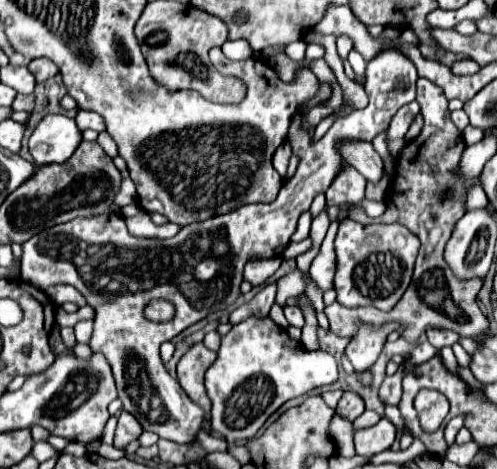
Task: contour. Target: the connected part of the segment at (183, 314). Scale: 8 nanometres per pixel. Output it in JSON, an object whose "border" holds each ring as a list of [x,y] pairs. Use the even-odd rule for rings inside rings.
{"border":[[[405,30],[397,40],[385,44],[365,68],[369,106],[337,118],[317,144],[311,144],[311,134],[303,128],[301,112],[295,114],[287,140],[301,160],[295,176],[283,182],[277,200],[271,204],[245,204],[229,214],[185,226],[169,240],[135,238],[129,234],[123,216],[109,214],[57,224],[21,244],[23,282],[35,288],[43,288],[43,284],[71,284],[95,310],[89,348],[101,352],[111,364],[123,408],[139,420],[143,430],[155,432],[159,438],[177,444],[195,442],[205,420],[205,410],[183,392],[175,378],[171,378],[159,356],[159,346],[211,312],[221,312],[231,306],[241,294],[239,284],[243,282],[243,266],[251,256],[271,258],[283,254],[301,212],[309,210],[315,194],[325,192],[327,186],[331,186],[335,174],[339,174],[343,166],[343,158],[335,146],[337,140],[359,138],[371,142],[389,128],[391,118],[401,106],[415,100],[415,82],[419,76],[415,64],[401,50],[401,44],[419,46],[421,42],[413,30]],[[155,298],[173,304],[175,314],[171,320],[151,322],[145,318],[143,310]]]}

